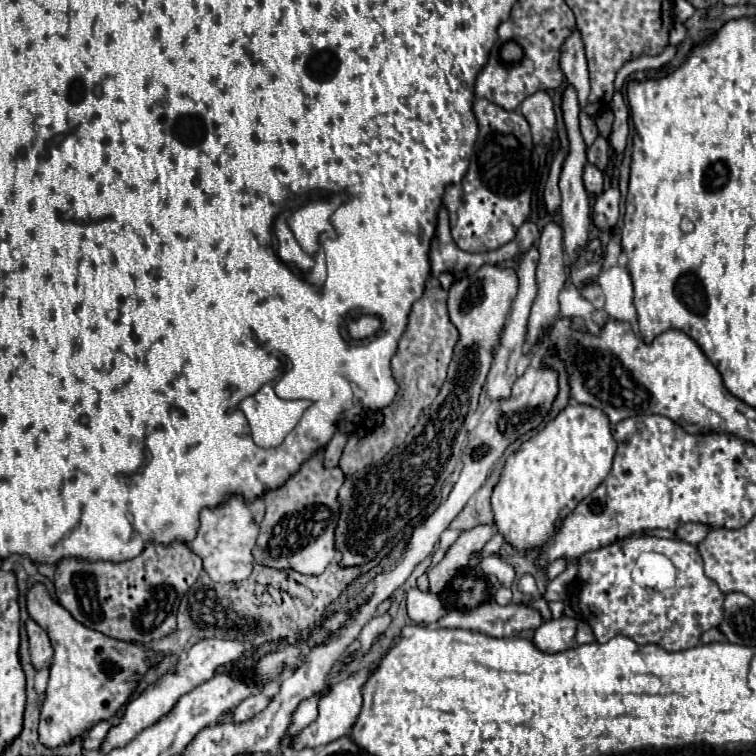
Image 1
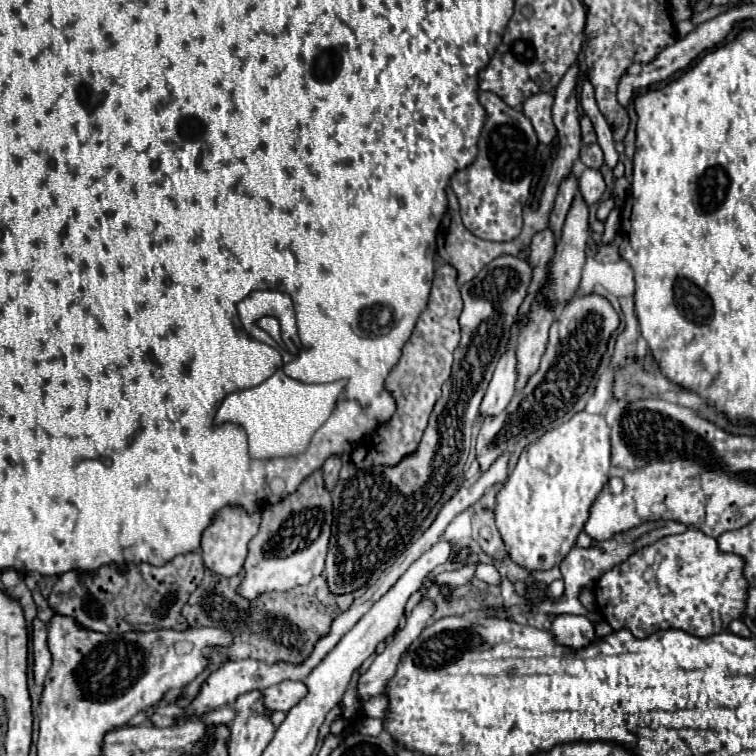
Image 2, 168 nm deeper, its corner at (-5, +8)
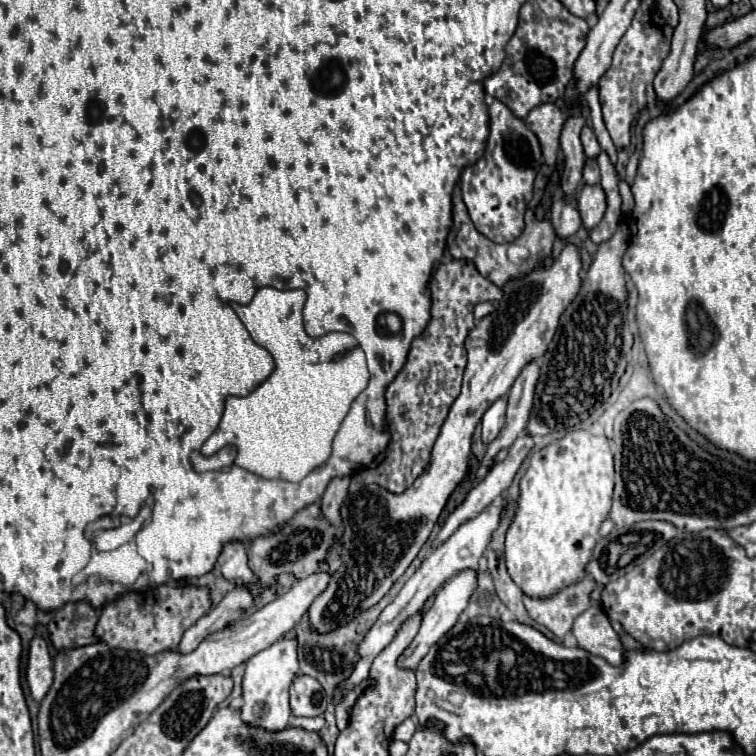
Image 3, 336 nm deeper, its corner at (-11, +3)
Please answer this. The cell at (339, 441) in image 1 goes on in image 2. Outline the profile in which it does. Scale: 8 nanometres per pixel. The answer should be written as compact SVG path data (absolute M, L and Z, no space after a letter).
M331 455L331 457L325 461L325 465L323 465L323 477L325 477L327 489L333 489L333 487L335 487L339 469L341 469L341 459L339 459L337 455Z

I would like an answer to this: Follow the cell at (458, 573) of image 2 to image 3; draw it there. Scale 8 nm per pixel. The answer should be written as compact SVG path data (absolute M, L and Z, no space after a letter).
M407 718L403 724L399 724L399 726L397 726L397 730L395 730L393 738L395 738L395 740L403 740L403 742L409 742L415 730L417 730L417 722L415 722L413 718Z

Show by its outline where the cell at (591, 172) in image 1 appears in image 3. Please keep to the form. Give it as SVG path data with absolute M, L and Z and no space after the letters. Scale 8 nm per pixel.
M599 184L583 186L583 190L579 190L579 194L577 194L577 208L581 214L583 228L591 232L601 222L605 208L607 208L603 188Z

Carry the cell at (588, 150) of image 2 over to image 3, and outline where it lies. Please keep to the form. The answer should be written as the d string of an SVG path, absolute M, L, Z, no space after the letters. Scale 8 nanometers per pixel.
M587 160L583 168L583 182L585 184L597 184L599 182L599 166L595 160Z

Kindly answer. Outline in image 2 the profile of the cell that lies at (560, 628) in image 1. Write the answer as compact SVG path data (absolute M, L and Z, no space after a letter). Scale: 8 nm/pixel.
M557 615L553 619L551 633L557 639L557 643L571 649L581 649L595 639L593 623L587 617L579 615Z

